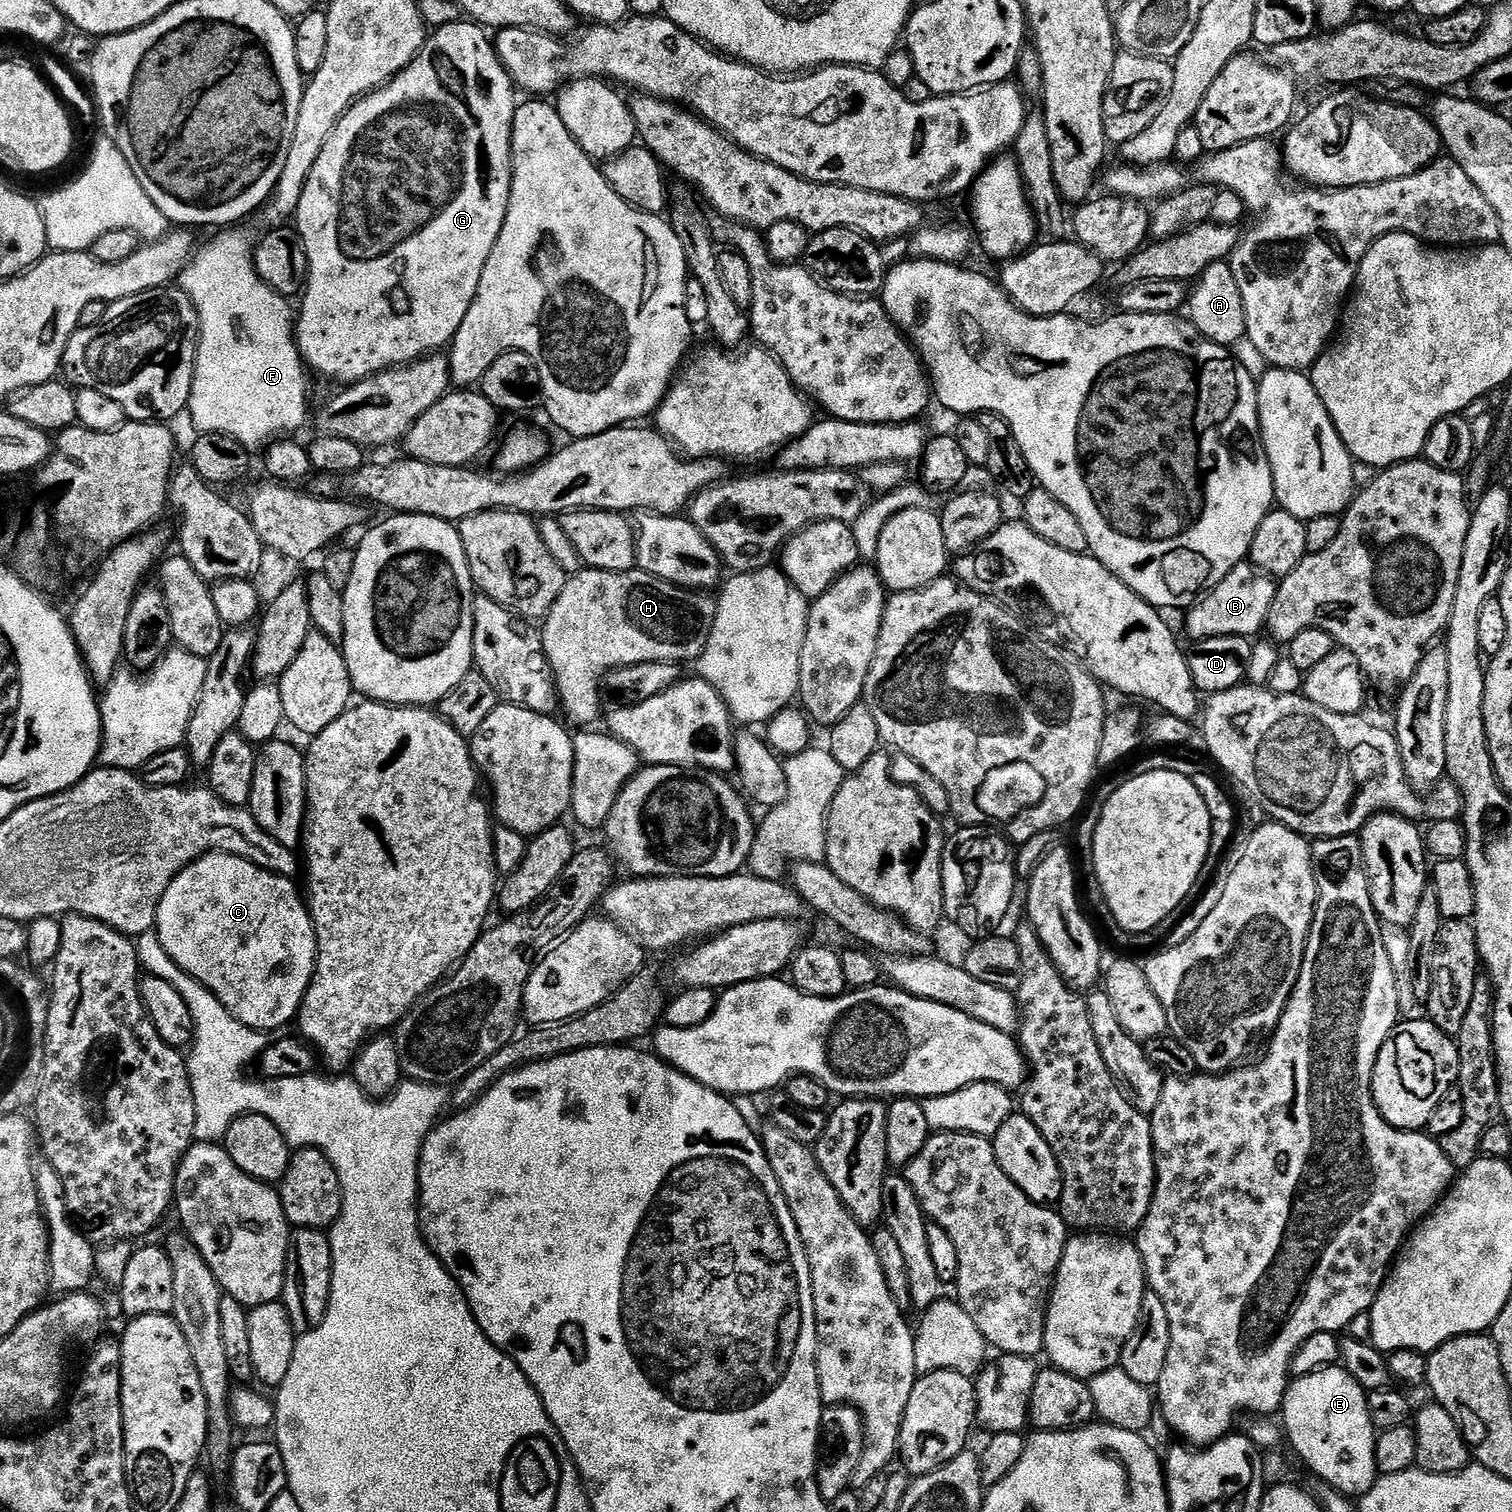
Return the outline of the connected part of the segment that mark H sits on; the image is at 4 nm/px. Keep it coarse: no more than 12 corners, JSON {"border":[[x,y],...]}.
{"border":[[648,572],[569,575],[543,617],[567,723],[600,679],[699,661],[716,600]]}

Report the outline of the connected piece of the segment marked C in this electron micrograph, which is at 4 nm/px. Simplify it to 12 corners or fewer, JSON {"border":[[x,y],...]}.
{"border":[[208,852],[154,931],[238,1022],[299,1017],[316,928],[295,879]]}

